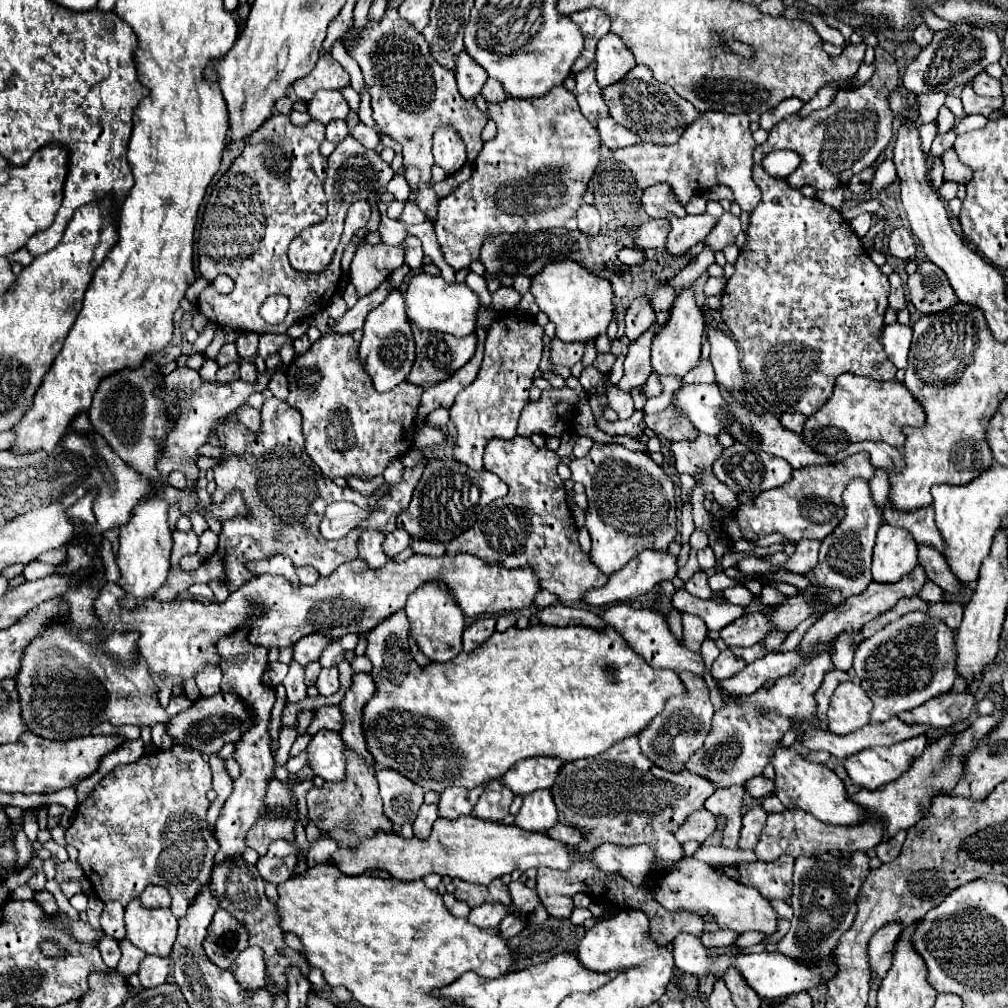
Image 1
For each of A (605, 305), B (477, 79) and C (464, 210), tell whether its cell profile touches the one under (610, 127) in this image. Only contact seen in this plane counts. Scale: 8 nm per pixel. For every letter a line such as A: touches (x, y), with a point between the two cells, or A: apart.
A: apart
B: apart
C: touches (599, 135)

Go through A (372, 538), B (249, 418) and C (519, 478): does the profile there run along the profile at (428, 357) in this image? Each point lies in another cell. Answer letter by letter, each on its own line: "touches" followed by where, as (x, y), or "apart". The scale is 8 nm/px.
A: apart
B: apart
C: apart

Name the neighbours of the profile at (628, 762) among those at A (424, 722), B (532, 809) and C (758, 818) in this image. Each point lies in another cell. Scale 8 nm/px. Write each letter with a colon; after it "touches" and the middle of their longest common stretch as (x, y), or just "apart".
A: touches (601, 752)
B: touches (554, 805)
C: apart

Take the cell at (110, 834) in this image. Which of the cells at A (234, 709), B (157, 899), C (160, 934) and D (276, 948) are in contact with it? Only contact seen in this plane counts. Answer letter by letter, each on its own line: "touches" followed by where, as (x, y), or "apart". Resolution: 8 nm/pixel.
A: touches (187, 746)
B: touches (161, 886)
C: touches (131, 901)
D: touches (211, 873)

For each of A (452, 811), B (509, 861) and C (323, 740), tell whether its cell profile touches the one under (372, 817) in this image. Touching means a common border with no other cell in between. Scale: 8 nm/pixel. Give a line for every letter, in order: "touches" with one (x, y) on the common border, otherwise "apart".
A: apart
B: touches (359, 843)
C: touches (345, 769)

